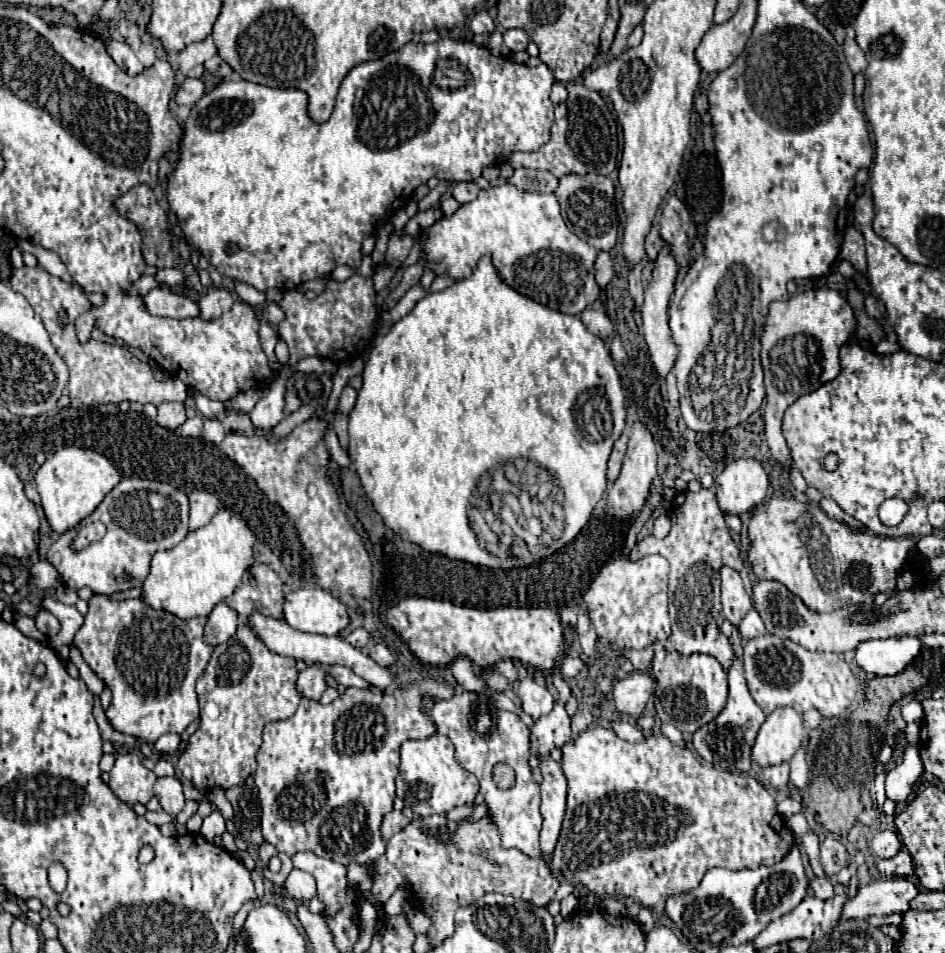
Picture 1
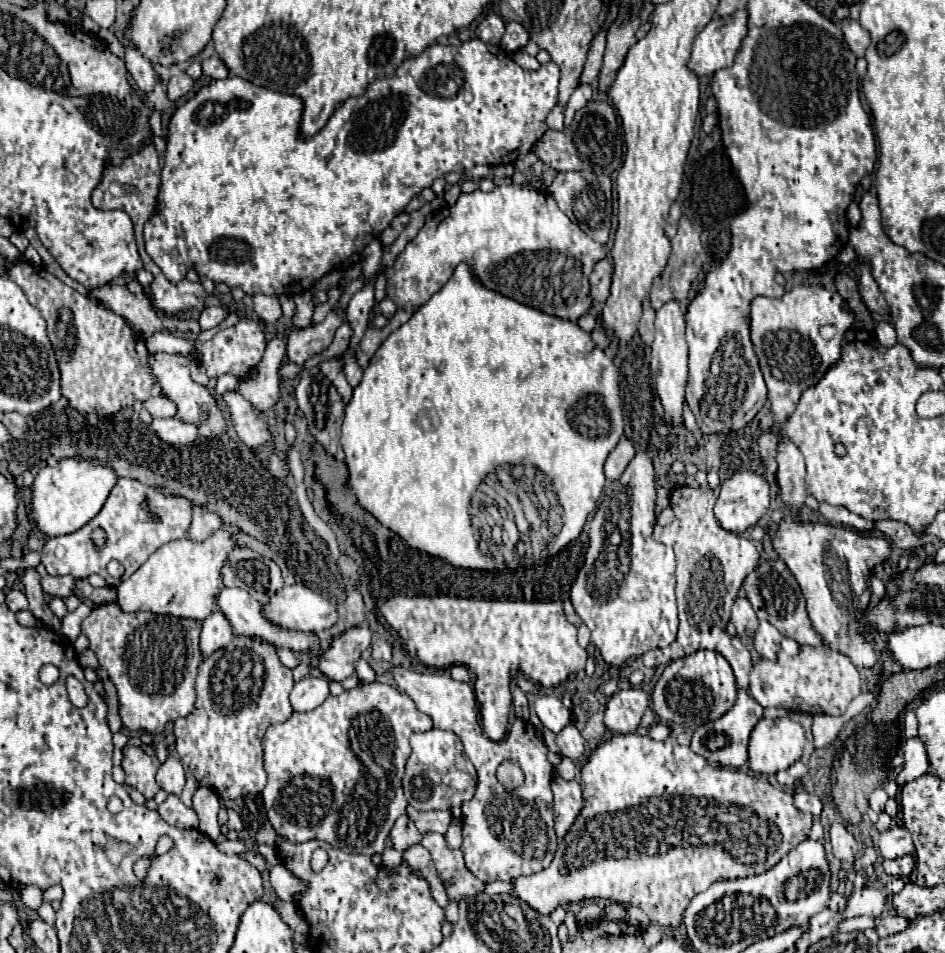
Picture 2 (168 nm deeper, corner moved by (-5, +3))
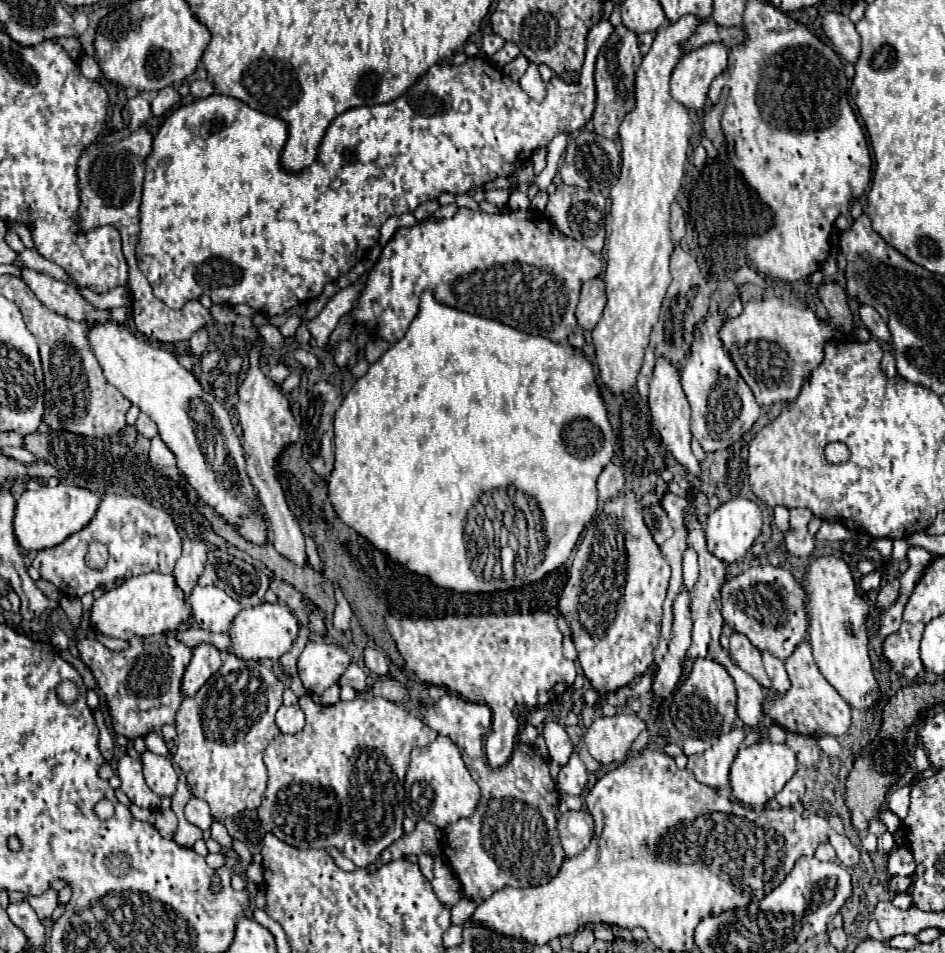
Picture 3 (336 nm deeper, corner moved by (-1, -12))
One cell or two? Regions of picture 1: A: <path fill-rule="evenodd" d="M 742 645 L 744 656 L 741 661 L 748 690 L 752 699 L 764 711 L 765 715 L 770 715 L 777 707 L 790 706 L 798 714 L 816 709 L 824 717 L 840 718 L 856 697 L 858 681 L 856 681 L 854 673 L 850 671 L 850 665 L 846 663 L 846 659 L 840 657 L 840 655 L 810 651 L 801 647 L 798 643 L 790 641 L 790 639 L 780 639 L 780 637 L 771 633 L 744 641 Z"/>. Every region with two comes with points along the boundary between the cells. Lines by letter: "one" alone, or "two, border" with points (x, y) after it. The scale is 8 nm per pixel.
A: one

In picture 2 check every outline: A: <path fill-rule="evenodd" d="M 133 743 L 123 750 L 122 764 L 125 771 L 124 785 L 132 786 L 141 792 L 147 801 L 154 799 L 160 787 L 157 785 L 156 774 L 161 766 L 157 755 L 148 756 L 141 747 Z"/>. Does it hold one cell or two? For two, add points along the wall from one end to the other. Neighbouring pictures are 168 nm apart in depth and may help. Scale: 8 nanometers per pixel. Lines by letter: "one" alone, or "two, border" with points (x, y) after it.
A: one

